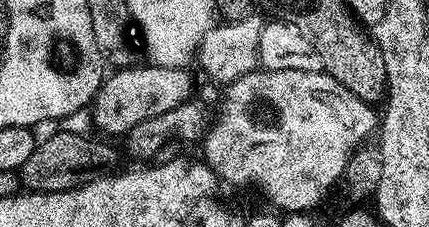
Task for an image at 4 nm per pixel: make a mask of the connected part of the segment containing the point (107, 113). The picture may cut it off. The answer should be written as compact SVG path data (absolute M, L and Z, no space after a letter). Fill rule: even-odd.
M132 64L116 69L104 77L102 86L95 93L93 103L94 125L107 134L126 136L133 124L141 124L141 120L149 120L153 116L161 116L165 112L173 112L183 102L192 101L190 69L178 66L165 68L144 64Z

